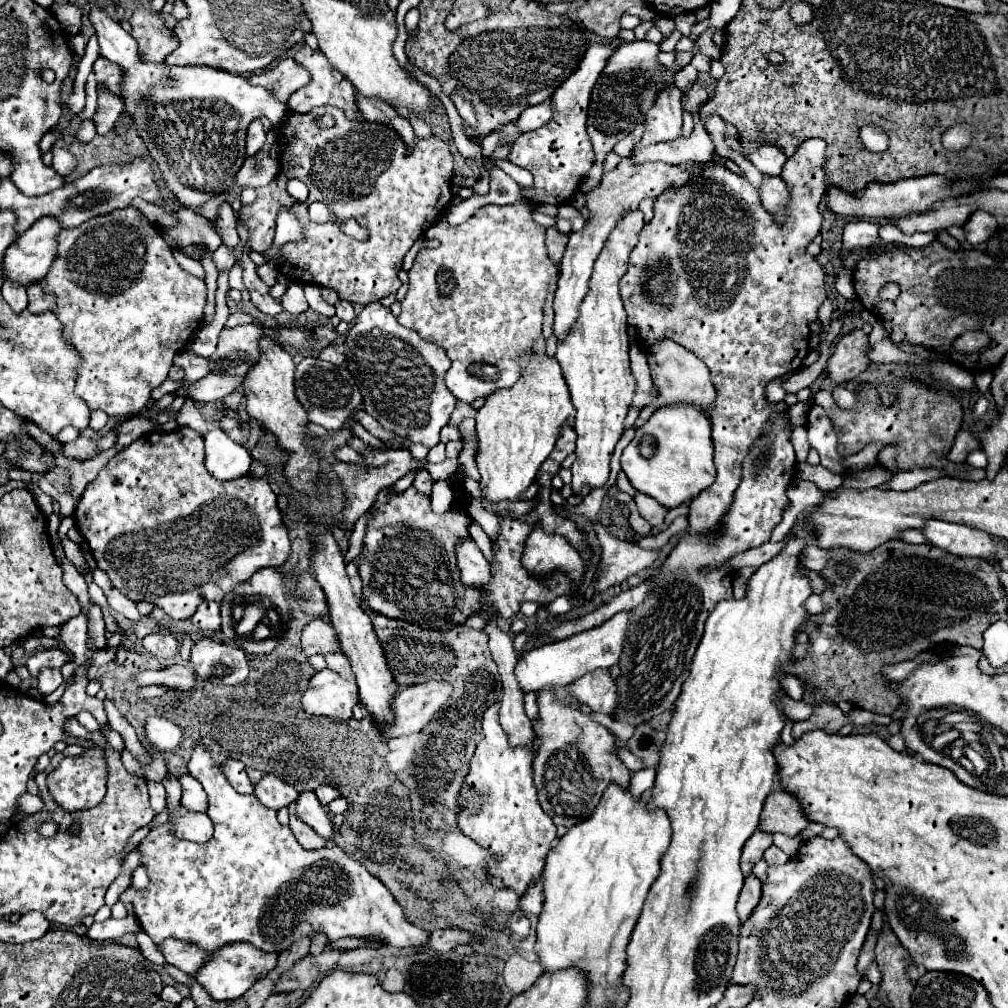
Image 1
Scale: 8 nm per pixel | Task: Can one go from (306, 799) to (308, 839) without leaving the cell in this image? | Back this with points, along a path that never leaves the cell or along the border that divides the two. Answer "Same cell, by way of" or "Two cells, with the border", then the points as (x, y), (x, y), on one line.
Two cells, with the border (296, 803), (296, 815), (304, 823), (311, 826), (326, 842)

